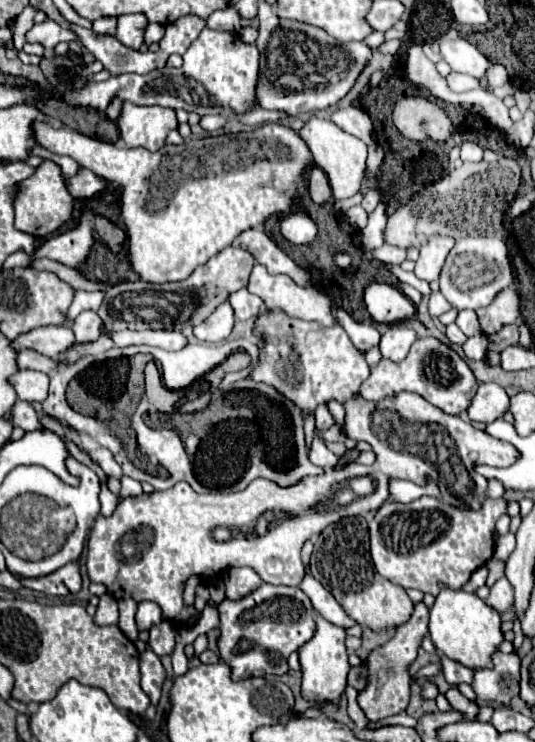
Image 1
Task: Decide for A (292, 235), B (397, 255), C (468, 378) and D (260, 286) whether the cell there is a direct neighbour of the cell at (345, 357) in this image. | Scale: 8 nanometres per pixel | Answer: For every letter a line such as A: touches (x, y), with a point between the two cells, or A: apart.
A: apart
B: apart
C: touches (363, 381)
D: touches (303, 319)

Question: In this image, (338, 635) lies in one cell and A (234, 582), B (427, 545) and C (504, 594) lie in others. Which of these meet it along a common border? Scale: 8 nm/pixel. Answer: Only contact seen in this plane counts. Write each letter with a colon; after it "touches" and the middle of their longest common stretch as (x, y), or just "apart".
A: apart
B: apart
C: apart

